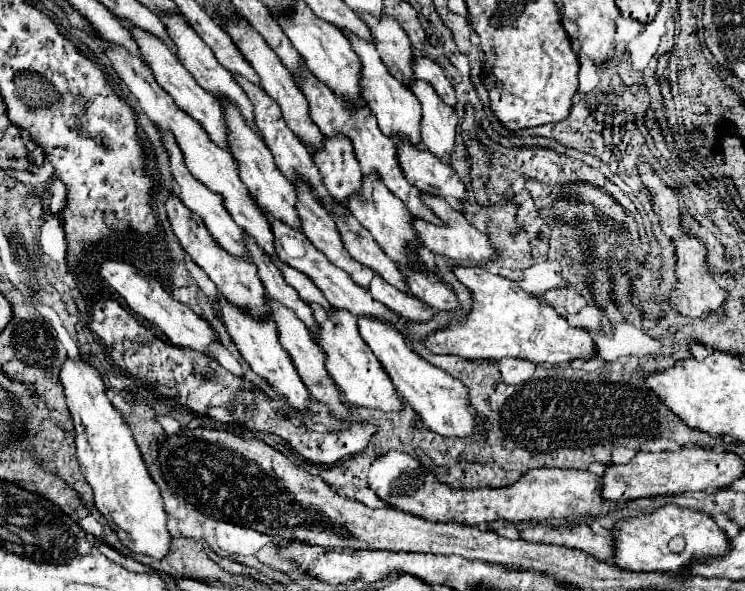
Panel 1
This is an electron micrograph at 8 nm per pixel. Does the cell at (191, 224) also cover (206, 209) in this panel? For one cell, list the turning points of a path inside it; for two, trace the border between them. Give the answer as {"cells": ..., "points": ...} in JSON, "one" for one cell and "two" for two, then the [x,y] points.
{"cells":"two","points":[[178,194],[183,205],[203,219],[209,233],[211,233],[213,239],[223,249],[226,249],[232,256],[244,256],[245,259],[249,257]]}

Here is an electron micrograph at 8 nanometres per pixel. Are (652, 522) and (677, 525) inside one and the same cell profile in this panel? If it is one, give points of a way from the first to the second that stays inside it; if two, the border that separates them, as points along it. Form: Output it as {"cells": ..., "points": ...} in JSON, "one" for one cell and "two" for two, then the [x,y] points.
{"cells":"one","points":[[668,523]]}

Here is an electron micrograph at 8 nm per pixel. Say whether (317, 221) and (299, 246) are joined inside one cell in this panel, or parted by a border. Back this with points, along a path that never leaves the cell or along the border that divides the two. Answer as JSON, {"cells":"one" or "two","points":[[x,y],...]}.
{"cells":"two","points":[[300,230],[320,252],[324,253],[324,256],[327,256],[327,259],[333,265],[348,273],[357,285],[367,289]]}

